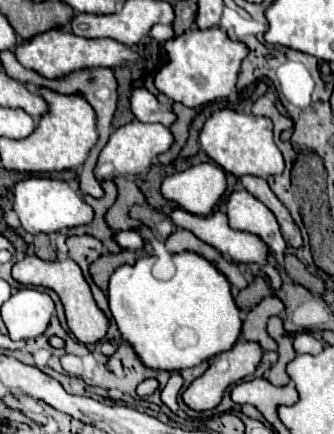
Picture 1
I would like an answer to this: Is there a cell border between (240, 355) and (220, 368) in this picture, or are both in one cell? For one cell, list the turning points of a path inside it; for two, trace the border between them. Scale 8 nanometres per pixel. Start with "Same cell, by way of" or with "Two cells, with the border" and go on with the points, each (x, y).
Same cell, by way of (223, 360)

